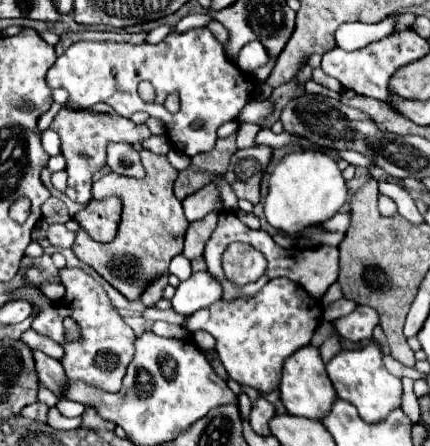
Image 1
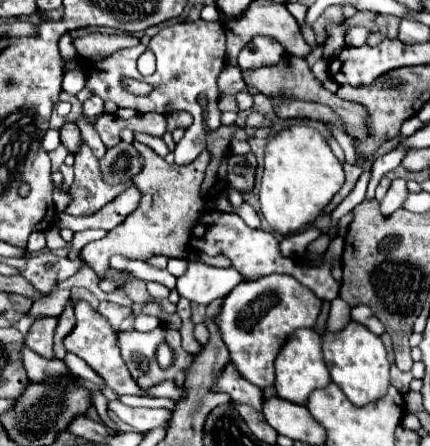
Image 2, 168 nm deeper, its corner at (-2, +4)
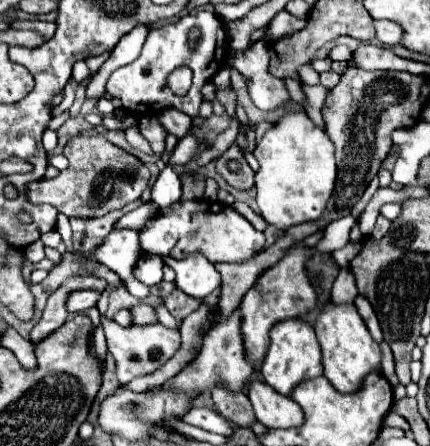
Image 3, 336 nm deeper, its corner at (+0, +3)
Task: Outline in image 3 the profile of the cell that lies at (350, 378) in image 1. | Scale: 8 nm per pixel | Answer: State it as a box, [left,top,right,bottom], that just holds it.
[315,303,381,395]

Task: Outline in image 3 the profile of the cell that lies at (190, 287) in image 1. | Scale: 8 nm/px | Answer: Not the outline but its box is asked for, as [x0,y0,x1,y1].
[167,253,221,299]

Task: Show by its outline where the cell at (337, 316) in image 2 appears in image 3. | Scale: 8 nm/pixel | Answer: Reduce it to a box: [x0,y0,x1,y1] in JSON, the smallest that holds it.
[331,267,357,305]

